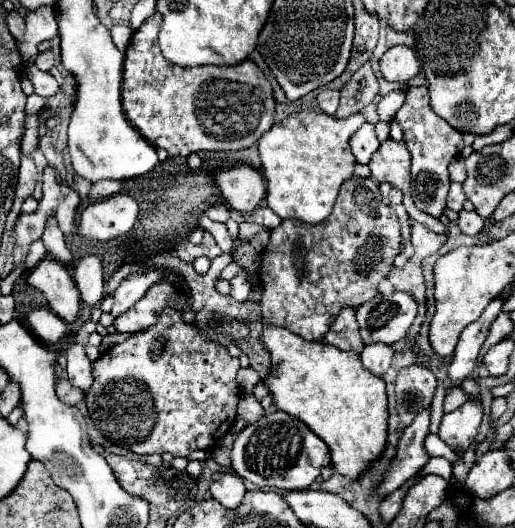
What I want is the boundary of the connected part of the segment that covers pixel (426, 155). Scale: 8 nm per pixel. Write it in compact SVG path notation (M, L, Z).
M426 87L408 89L406 101L396 113L396 121L404 131L404 143L412 155L412 199L420 211L440 217L446 207L446 195L450 185L446 167L450 159L460 155L464 147L462 135L432 111Z

